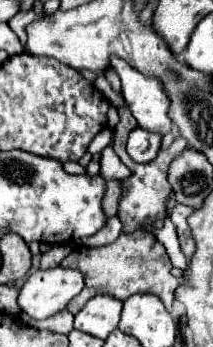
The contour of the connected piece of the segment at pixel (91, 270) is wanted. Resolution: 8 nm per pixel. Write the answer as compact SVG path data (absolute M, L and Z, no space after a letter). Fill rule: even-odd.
M134 231L134 233L122 233L114 243L104 247L78 247L68 257L64 257L62 267L80 269L84 273L84 289L78 293L70 303L68 311L78 313L88 299L92 299L96 293L100 295L112 295L120 301L128 299L134 293L154 293L162 299L166 309L172 309L174 291L178 283L182 283L182 277L174 277L170 273L172 265L166 255L164 245L148 231Z

